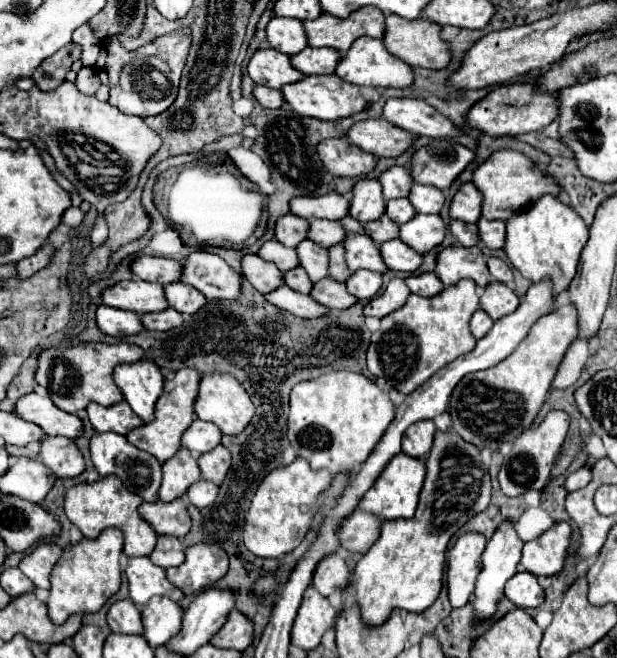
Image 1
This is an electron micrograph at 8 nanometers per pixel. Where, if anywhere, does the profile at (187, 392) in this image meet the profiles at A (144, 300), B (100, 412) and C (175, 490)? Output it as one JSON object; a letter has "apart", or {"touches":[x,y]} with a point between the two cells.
{"A":"apart","B":{"touches":[134,428]},"C":{"touches":[172,456]}}

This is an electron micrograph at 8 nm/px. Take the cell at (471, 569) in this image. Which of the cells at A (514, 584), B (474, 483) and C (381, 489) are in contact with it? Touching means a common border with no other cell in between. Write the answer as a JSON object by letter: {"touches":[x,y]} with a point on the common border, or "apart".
{"A":"apart","B":{"touches":[445,557]},"C":"apart"}

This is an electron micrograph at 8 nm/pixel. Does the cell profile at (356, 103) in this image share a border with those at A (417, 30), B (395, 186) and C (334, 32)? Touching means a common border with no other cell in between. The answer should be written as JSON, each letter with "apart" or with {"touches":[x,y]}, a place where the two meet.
{"A":"apart","B":"apart","C":"apart"}

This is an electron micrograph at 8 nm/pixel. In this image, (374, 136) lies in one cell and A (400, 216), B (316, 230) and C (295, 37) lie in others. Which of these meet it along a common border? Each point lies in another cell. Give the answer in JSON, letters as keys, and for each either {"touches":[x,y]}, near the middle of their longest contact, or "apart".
{"A":"apart","B":"apart","C":"apart"}

